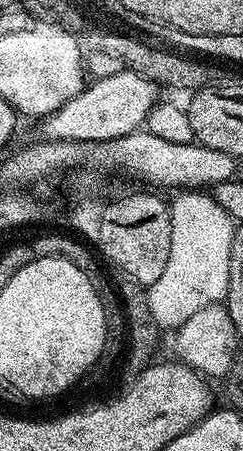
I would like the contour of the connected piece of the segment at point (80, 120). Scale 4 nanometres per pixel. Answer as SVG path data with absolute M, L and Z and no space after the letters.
M121 68L115 75L90 80L84 89L74 95L40 122L44 135L50 141L110 141L128 133L138 132L144 126L145 116L159 100L159 87L142 73Z

